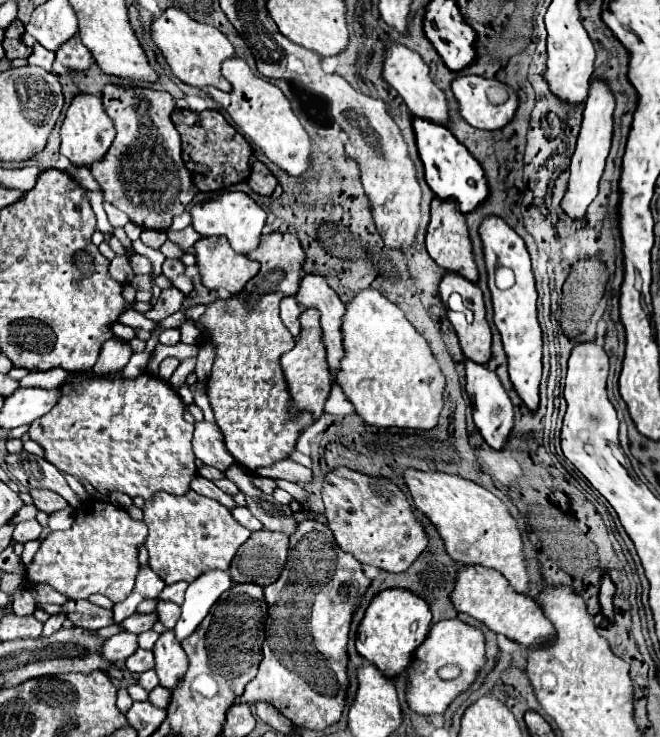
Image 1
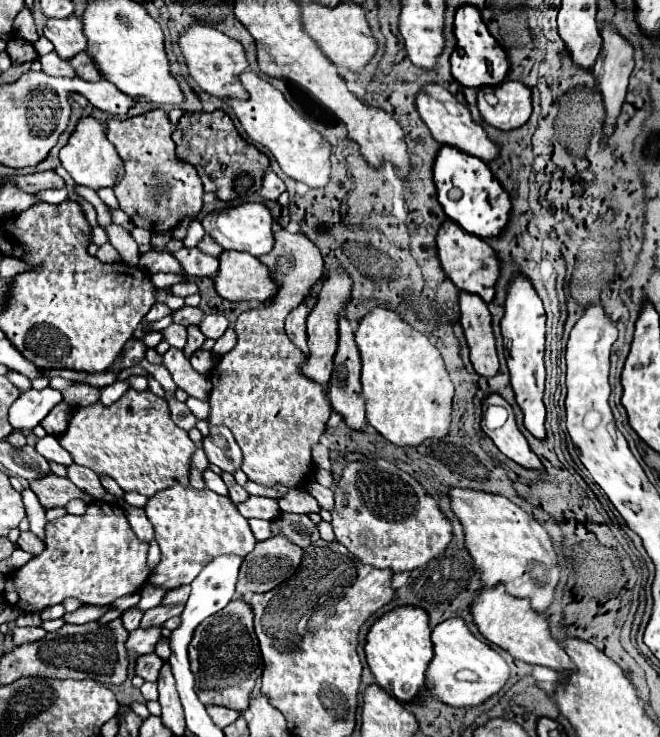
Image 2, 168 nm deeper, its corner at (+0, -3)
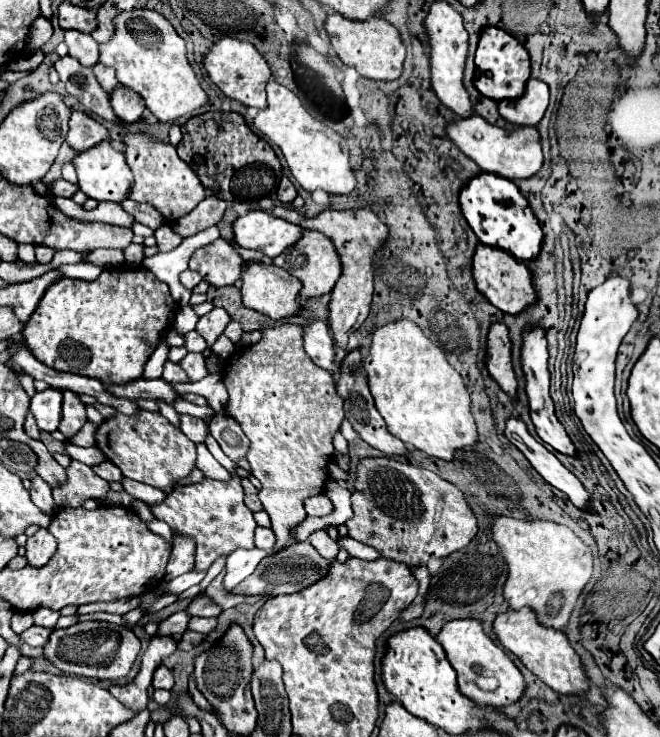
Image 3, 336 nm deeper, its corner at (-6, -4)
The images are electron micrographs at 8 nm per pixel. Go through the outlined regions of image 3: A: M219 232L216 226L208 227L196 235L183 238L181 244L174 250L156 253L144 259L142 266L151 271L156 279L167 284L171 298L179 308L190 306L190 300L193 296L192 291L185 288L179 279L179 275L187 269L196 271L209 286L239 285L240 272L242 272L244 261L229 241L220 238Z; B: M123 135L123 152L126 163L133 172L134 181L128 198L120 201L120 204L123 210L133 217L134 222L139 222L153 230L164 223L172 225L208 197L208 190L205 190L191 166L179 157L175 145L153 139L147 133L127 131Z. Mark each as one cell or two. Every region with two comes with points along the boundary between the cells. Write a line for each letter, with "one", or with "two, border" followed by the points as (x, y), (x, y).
A: two, border (220, 238), (216, 238), (209, 244), (197, 248), (188, 260), (188, 268)
B: two, border (128, 198), (150, 204), (165, 222)

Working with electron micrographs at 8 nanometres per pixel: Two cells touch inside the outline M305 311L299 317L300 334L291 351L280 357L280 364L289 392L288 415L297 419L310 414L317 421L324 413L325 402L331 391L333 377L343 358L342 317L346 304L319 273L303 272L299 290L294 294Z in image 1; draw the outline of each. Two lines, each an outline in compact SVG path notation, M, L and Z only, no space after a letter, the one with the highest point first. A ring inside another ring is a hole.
M303 272L299 290L294 294L299 305L305 310L316 309L320 314L322 342L326 349L326 360L332 376L336 376L339 360L343 358L342 317L346 304L341 301L337 292L319 273Z
M316 309L301 313L300 334L291 351L280 357L280 364L289 392L288 415L297 419L302 414L310 414L317 421L324 413L325 402L331 391L333 376L326 360L326 349L322 342L320 314Z

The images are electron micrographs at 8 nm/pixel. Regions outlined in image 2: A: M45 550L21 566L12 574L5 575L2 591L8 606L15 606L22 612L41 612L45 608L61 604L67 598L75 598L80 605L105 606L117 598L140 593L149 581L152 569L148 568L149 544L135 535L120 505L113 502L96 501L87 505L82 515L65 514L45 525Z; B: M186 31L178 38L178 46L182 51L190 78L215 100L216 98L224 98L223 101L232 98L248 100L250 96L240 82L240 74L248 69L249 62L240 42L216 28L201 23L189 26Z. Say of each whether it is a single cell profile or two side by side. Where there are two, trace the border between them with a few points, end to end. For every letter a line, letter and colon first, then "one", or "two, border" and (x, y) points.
A: one
B: one

